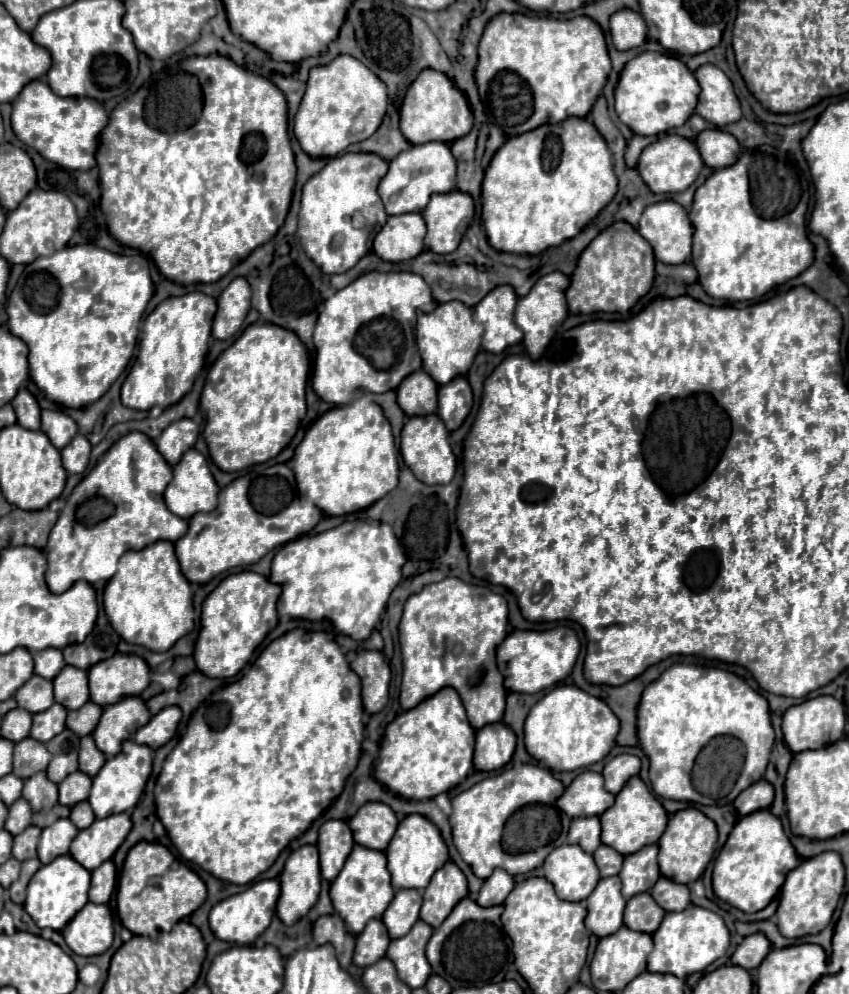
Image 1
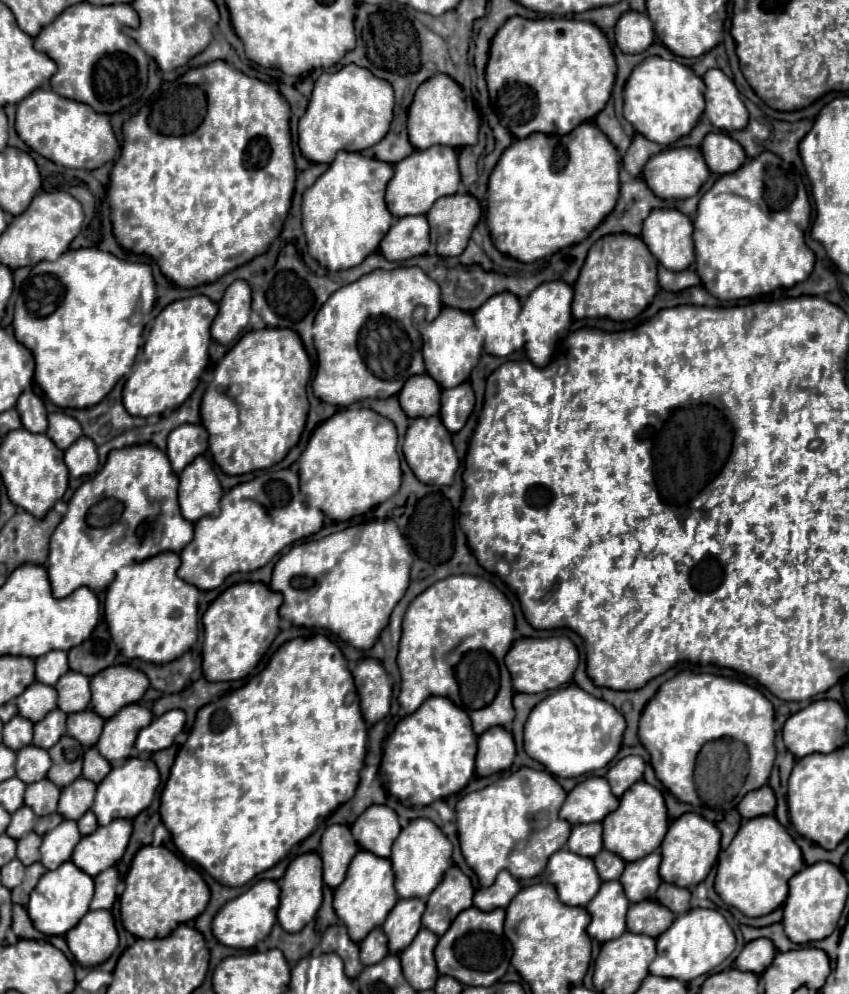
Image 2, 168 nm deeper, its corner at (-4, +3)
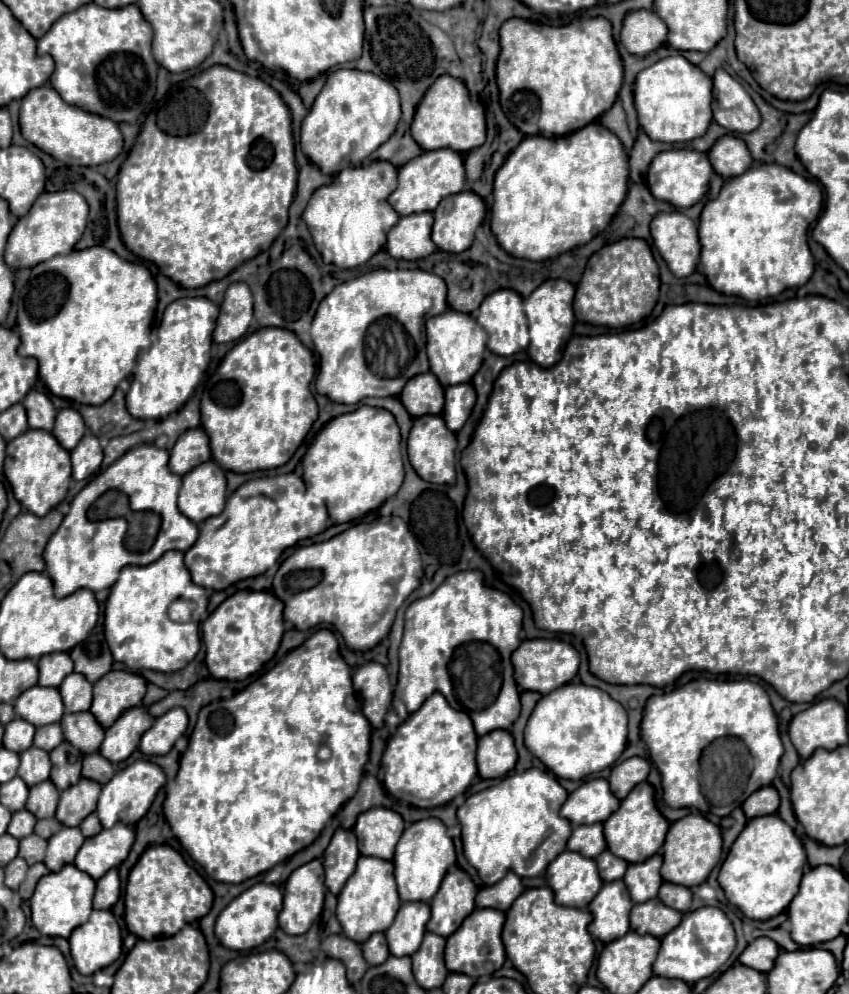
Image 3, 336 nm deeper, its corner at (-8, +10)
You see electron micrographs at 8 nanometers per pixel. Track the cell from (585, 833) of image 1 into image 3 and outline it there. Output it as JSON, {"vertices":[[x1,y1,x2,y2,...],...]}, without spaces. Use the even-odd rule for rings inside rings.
{"vertices":[[602,824,576,826,568,840,568,850,580,852,582,856,588,856,588,858,596,858,600,852,604,852,606,840,602,834]]}

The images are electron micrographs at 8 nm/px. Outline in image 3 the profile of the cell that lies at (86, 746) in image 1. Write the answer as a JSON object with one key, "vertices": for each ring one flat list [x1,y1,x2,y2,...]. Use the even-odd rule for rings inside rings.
{"vertices":[[94,752,90,756,84,758,84,766,82,766,82,776,96,780,100,784,106,784,112,776,114,776,114,768,112,762,108,762,102,754]]}

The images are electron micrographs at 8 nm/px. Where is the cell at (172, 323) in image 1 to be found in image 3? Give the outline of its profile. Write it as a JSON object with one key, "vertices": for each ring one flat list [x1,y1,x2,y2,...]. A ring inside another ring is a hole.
{"vertices":[[180,298,180,300,174,300,172,304,168,304,166,320,162,318,162,322,156,330,154,342,150,344,148,350,144,350,140,354,138,370,132,378,130,390,126,392,126,408,134,418,140,418,140,420,166,418,168,414,176,412,178,408,182,408,186,404,186,400,190,398,190,394,194,392,194,388,202,380,204,370,208,368,210,346,212,346,212,330,214,330,216,318,218,318,218,306,208,298]]}

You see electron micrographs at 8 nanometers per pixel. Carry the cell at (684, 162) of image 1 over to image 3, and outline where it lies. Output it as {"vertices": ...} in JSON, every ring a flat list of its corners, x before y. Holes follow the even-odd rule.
{"vertices":[[686,148,666,150,666,152,660,152,652,160,646,182,648,182,650,192,658,200,666,200,666,202,670,202,676,208,688,208,688,206,694,206,706,194,712,172,714,170,712,170,710,160,708,160,708,156,704,152,686,150]]}

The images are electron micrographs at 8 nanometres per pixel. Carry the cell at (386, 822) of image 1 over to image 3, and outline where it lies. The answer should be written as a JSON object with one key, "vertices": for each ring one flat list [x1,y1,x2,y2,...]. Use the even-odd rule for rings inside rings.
{"vertices":[[370,808,358,816,354,834,358,836,360,852,366,856,378,856,392,860,396,842,404,832,404,820,398,812,388,808]]}

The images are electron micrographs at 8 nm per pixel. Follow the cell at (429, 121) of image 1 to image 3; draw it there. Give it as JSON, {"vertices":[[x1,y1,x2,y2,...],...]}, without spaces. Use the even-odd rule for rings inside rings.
{"vertices":[[438,76,430,86,430,92,418,104,414,122,412,122,412,138,422,146,422,150,434,148,452,148,456,152,468,152,486,140,486,122,484,108,474,108,468,96,468,90,462,80,452,76]]}

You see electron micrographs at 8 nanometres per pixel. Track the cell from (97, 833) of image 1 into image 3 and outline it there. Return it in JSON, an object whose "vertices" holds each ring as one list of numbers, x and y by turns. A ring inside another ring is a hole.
{"vertices":[[116,824,114,828,86,838,76,854,74,866,98,880,110,868,118,868,126,860,132,844,134,828,130,828,128,824]]}

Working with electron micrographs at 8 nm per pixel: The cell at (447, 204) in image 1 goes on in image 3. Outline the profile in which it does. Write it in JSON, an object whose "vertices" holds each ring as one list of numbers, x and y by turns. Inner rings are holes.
{"vertices":[[464,190,440,200,434,214,432,240,444,252,464,252,484,220,486,208,476,192]]}

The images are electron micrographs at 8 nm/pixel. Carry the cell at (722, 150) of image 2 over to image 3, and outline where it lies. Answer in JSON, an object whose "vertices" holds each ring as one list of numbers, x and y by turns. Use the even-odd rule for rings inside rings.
{"vertices":[[724,134,722,138,718,138,716,144,708,150,708,158,714,170,724,178,740,176,754,162,748,152,746,142,732,134]]}

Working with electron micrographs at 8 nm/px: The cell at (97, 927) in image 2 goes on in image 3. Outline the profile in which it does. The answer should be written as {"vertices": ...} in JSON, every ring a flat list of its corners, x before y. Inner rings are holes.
{"vertices":[[92,910,92,916,70,934,74,966,80,974,94,974,110,966,122,952,120,926,110,910]]}

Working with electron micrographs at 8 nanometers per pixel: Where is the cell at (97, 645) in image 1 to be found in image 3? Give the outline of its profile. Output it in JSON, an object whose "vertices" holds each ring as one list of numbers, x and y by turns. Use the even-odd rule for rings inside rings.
{"vertices":[[96,626,82,644,76,644,70,650,70,656,74,660,74,672,84,674,90,682,96,682,106,672,110,672,114,662,114,658,110,656,110,648,106,648,102,626]]}

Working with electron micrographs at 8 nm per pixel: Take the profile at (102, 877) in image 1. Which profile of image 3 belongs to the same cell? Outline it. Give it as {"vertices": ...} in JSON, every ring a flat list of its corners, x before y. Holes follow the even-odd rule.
{"vertices":[[116,868,106,872,102,880,96,882,96,894,94,894,94,908,112,908,120,896,120,878]]}

